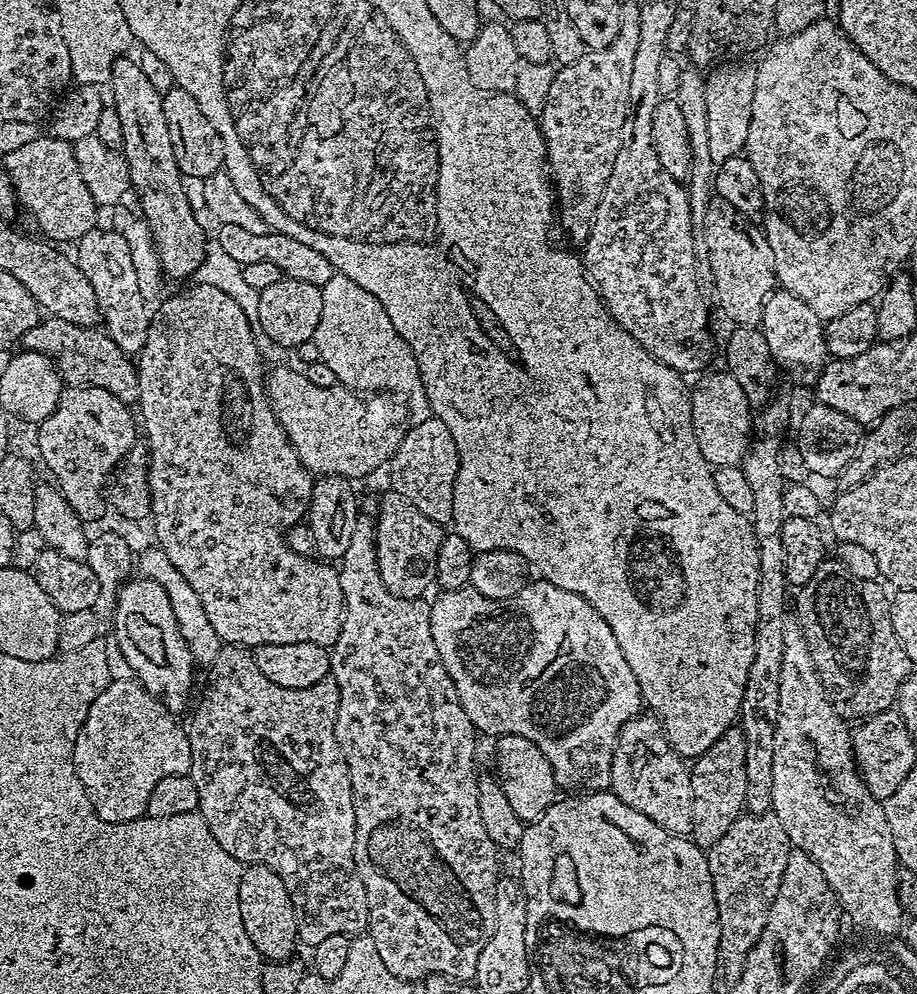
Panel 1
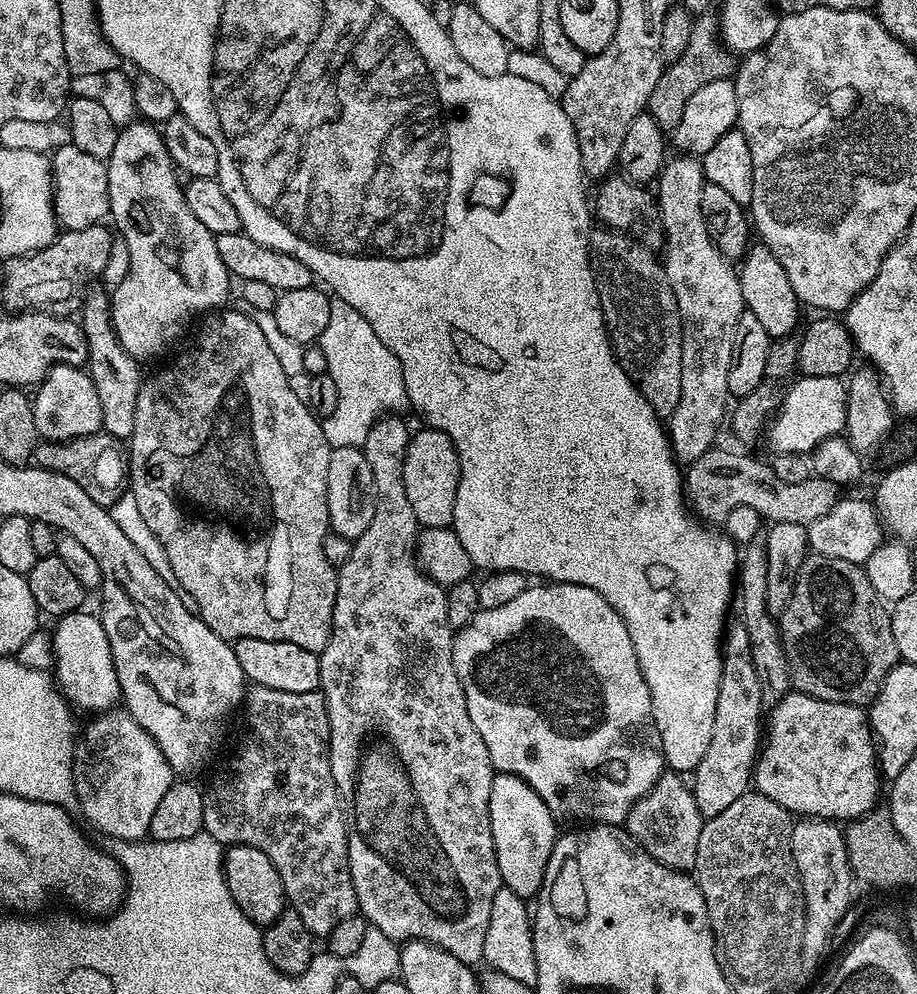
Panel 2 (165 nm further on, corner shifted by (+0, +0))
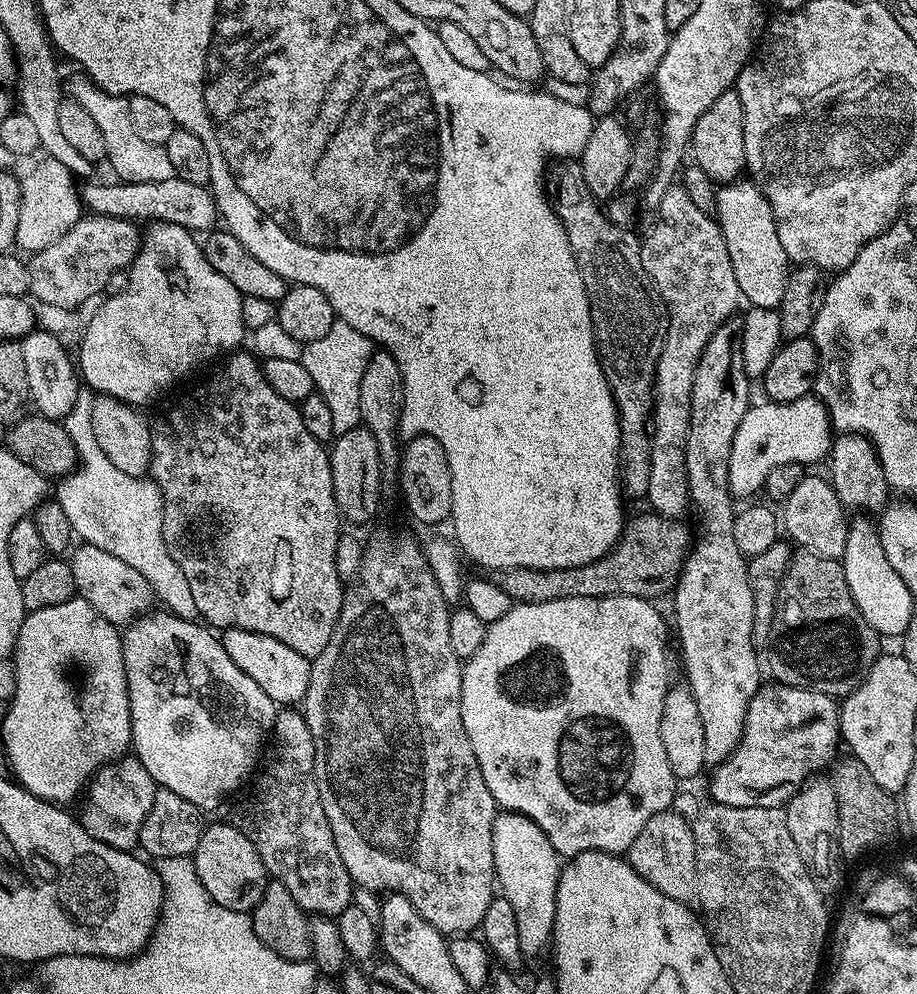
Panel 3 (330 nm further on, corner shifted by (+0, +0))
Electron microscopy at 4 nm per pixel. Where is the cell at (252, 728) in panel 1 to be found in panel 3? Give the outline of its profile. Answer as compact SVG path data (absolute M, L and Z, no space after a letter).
M277 711L276 722L270 733L270 747L251 788L252 793L248 801L237 810L234 823L238 830L242 830L242 834L246 834L246 838L250 838L250 842L254 842L254 850L258 850L269 877L282 882L282 886L294 894L294 902L298 902L304 912L314 916L340 916L342 910L353 903L354 885L346 866L342 866L338 846L334 846L330 822L322 810L322 798L318 794L316 781L316 740L310 734L308 723L304 721L303 711Z

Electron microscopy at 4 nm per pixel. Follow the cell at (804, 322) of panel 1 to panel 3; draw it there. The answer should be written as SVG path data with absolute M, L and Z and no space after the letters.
M748 178L719 185L714 219L720 225L722 238L726 238L730 266L734 266L734 278L738 281L741 297L753 308L779 309L782 290L786 290L790 261L786 250L782 250L782 242L778 242L772 207L760 187Z

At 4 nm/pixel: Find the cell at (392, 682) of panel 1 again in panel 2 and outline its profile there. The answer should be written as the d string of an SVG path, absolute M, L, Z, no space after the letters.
M389 414L374 422L370 434L366 434L366 442L362 445L366 462L370 462L370 470L374 470L374 494L376 509L370 526L362 530L357 540L352 541L350 558L338 569L336 578L336 601L332 615L332 633L326 642L320 658L320 687L324 693L326 710L328 711L328 761L332 767L332 776L337 782L344 782L352 776L352 767L360 756L360 747L364 744L364 753L360 756L360 785L356 788L356 797L350 808L350 831L348 832L348 865L354 882L354 894L359 915L368 921L371 927L382 930L386 938L397 942L409 940L425 940L426 942L454 954L463 964L479 965L484 958L486 942L486 926L490 926L490 906L494 906L494 894L502 886L494 838L490 830L490 786L494 769L490 750L486 750L486 742L482 742L482 734L474 730L474 722L470 722L470 710L466 710L466 694L460 685L458 674L452 661L452 641L454 630L448 625L446 610L448 594L441 585L435 584L427 572L416 562L416 537L418 525L414 506L410 506L410 498L406 498L404 485L404 459L408 449L410 431L404 425L403 415Z

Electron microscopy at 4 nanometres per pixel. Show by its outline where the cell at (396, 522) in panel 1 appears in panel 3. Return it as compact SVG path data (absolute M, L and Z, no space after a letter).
M644 510L641 516L636 516L627 521L620 535L620 540L615 546L608 551L602 558L598 558L594 562L586 562L586 566L570 566L569 568L563 568L562 570L548 570L542 572L540 570L530 570L529 568L498 568L491 573L490 579L494 586L498 586L502 589L507 596L518 604L537 604L538 602L554 602L558 598L602 598L603 596L628 596L631 598L657 598L665 592L665 594L671 593L676 586L676 579L680 577L680 567L684 564L684 559L688 556L688 549L694 539L693 533L676 518L669 518L667 516L658 516L651 510Z

